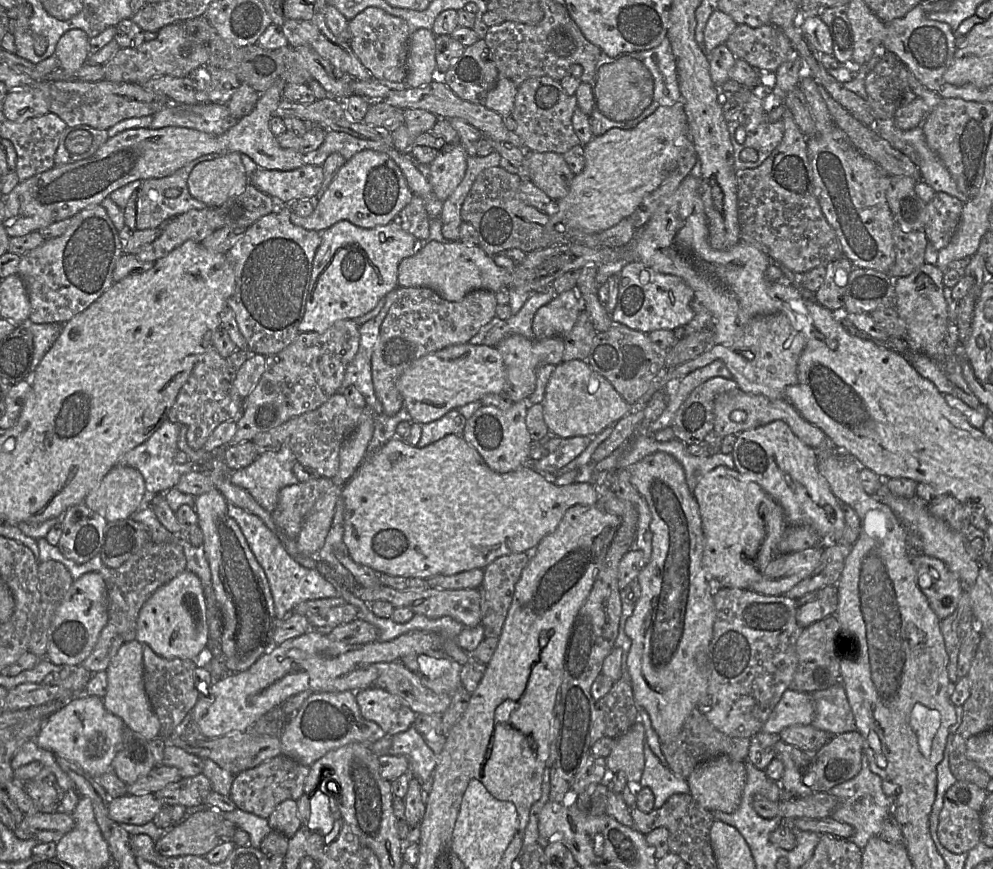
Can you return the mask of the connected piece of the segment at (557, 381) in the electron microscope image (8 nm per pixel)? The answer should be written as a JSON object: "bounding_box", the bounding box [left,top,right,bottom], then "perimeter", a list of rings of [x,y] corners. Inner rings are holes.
{"bounding_box":[542,360,633,438],"perimeter":[[[587,360],[561,362],[555,367],[542,405],[544,421],[549,431],[559,438],[596,436],[633,409],[608,380],[590,367]]]}

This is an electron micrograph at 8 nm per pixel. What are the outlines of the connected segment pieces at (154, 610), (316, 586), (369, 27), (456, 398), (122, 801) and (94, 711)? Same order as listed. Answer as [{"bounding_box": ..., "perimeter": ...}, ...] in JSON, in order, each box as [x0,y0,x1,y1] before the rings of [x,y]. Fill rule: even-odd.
[{"bounding_box":[135,570,209,659],"perimeter":[[[188,570],[157,588],[141,607],[136,627],[135,639],[147,644],[157,655],[165,659],[200,659],[205,654],[209,641],[206,599],[200,578]]]},{"bounding_box":[228,503,339,622],"perimeter":[[[228,503],[228,514],[239,525],[256,560],[263,568],[274,600],[278,622],[292,613],[295,606],[307,601],[333,598],[339,595],[336,586],[326,579],[316,568],[310,569],[299,564],[265,523],[256,515]]]},{"bounding_box":[348,7,410,82],"perimeter":[[[368,7],[348,21],[349,43],[372,77],[403,82],[407,75],[410,29],[407,22],[377,7]]]},{"bounding_box":[397,345,506,424],"perimeter":[[[452,345],[415,360],[400,376],[397,387],[413,422],[425,424],[443,417],[452,409],[480,401],[488,393],[503,393],[506,368],[496,347]]]},{"bounding_box":[109,793,164,825],"perimeter":[[[153,793],[125,794],[110,798],[109,816],[118,824],[143,825],[153,820],[164,804]]]},{"bounding_box":[35,694,124,778],"perimeter":[[[82,694],[68,699],[45,719],[35,741],[40,748],[78,764],[97,778],[111,770],[124,728],[122,719],[110,713],[101,698]]]}]

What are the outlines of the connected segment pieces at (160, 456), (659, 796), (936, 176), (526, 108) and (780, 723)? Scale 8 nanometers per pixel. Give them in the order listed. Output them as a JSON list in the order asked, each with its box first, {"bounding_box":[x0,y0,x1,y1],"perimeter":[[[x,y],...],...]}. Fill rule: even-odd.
[{"bounding_box":[117,419,195,495],"perimeter":[[[166,419],[147,441],[118,460],[117,465],[135,468],[142,474],[146,491],[149,495],[166,493],[177,485],[182,475],[189,473],[195,468],[194,463],[190,460],[185,464],[178,464],[174,459],[178,451],[180,429],[180,424],[175,424]]]},{"bounding_box":[638,742,689,809],"perimeter":[[[646,742],[644,744],[644,769],[639,781],[638,786],[648,787],[652,790],[654,794],[654,809],[661,808],[664,803],[674,794],[688,794],[689,787],[687,781],[676,774],[674,774],[668,766],[663,765],[658,757],[650,749],[649,745]]]},{"bounding_box":[872,118,970,203],"perimeter":[[[891,118],[876,120],[872,129],[894,148],[908,156],[919,168],[921,180],[935,192],[945,192],[957,197],[962,203],[970,200],[958,190],[941,159],[928,147],[922,126],[901,130],[895,125],[894,118]]]},{"bounding_box":[511,76,580,155],"perimeter":[[[548,76],[529,78],[521,83],[518,86],[511,116],[516,121],[517,127],[514,132],[521,139],[523,149],[532,152],[555,152],[563,155],[572,147],[580,145],[580,140],[572,126],[572,116],[577,107],[576,96],[568,95],[560,82],[553,78]]]},{"bounding_box":[762,689,815,734],"perimeter":[[[788,689],[765,722],[762,731],[780,734],[796,725],[810,725],[815,713],[811,693]]]}]

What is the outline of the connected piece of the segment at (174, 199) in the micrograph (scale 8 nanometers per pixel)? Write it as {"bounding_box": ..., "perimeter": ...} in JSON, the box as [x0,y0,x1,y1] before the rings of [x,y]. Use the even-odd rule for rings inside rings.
{"bounding_box":[137,154,224,229],"perimeter":[[[206,154],[186,164],[170,175],[143,180],[137,191],[137,229],[157,228],[167,219],[173,219],[193,209],[200,210],[208,207],[190,194],[188,178],[194,167],[199,163],[215,159],[221,155],[224,154]]]}

